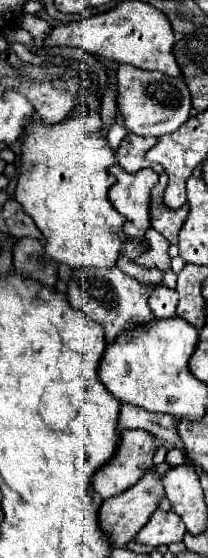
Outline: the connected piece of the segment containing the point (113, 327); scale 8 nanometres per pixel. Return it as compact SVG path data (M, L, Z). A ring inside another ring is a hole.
M80 267L72 271L72 279L68 283L68 299L76 309L84 311L92 321L100 323L106 333L106 341L112 343L120 335L120 331L134 329L136 325L144 325L154 319L152 309L148 307L148 297L152 289L154 285L144 285L134 277L122 273L118 267L110 269Z

